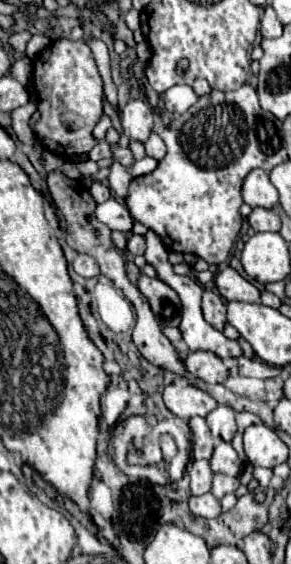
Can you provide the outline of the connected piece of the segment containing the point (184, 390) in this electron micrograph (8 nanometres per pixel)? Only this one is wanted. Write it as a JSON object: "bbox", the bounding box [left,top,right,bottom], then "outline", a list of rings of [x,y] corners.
{"bbox":[163,380,219,420],"outline":[[[175,380],[165,386],[163,400],[165,406],[183,420],[189,420],[193,416],[207,416],[213,408],[219,406],[207,390],[189,384],[187,380]]]}

